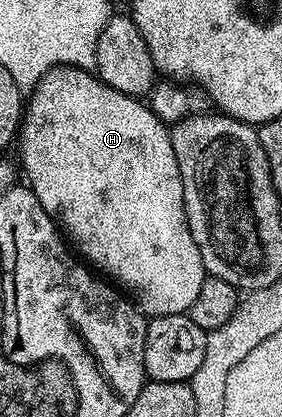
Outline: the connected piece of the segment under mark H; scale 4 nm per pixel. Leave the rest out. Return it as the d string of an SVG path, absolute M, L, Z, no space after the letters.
M56 65L54 69L48 70L36 82L34 88L30 90L29 96L26 98L25 112L21 117L21 124L17 134L17 146L19 145L19 161L23 164L24 171L27 172L26 184L37 195L41 207L45 207L45 211L51 216L52 221L62 226L65 233L65 228L67 228L68 234L66 233L66 236L72 242L75 240L79 244L80 250L78 249L78 252L100 274L106 275L116 286L122 287L128 294L135 293L136 298L134 297L134 300L137 302L140 313L148 318L187 313L193 299L197 299L198 293L201 292L201 283L205 276L205 270L201 259L201 251L197 251L197 243L193 243L193 235L187 226L185 203L183 202L183 180L181 179L181 171L177 167L177 157L173 155L170 128L160 121L159 116L142 100L130 97L113 87L109 87L104 81L99 80L94 72L78 69L75 65Z

